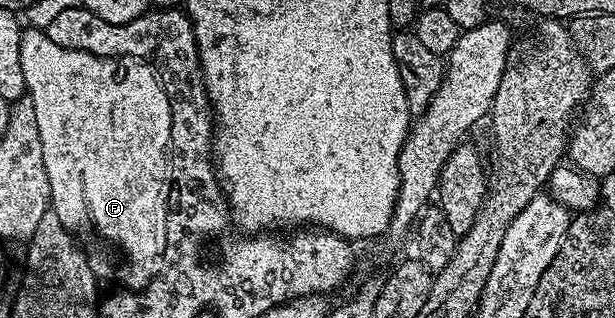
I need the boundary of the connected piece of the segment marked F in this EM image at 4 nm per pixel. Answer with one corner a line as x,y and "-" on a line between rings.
42,29
27,30
21,33
21,72
26,97
33,104
37,116
37,133
41,135
41,156
45,172
49,172
51,205
53,213
70,234
85,247
91,271
98,279
109,278
119,282
118,285
130,290
143,289
158,273
160,260
167,246
167,211
169,199
173,193
169,181
169,147
171,145
171,105
169,96
165,96
163,84
159,81
155,67
150,62
134,56
106,56
90,54
90,49
76,48
70,50
61,44
53,44

